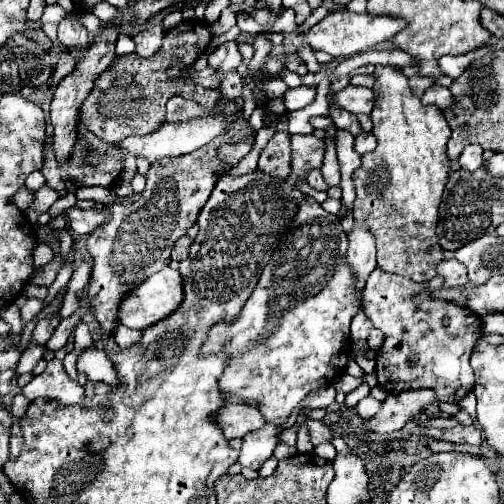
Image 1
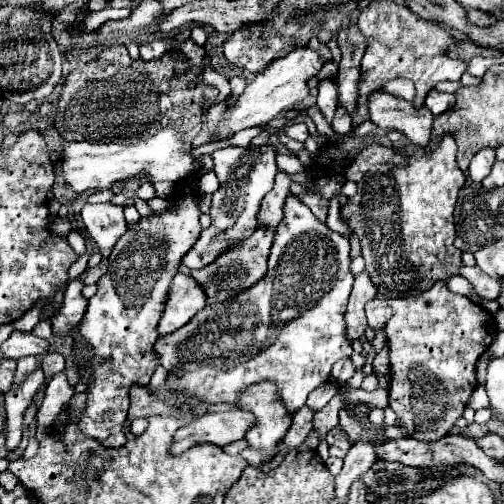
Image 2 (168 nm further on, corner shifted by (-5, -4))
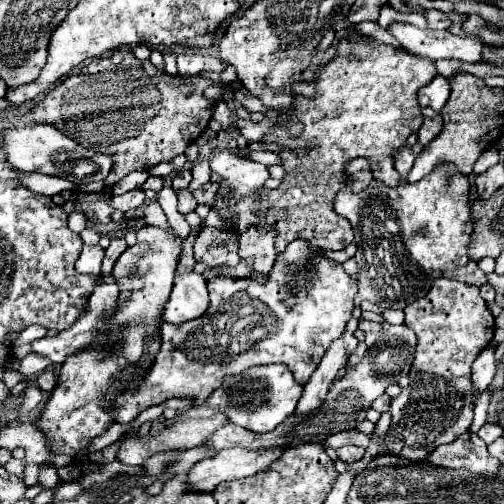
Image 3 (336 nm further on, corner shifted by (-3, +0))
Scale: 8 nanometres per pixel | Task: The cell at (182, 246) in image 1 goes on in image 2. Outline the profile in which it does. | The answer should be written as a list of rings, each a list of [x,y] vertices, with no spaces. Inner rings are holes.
[[[226,146],[212,152],[214,172],[218,176],[220,188],[212,194],[210,218],[212,224],[200,232],[198,242],[182,258],[190,270],[208,266],[222,252],[246,240],[256,230],[256,214],[260,210],[262,198],[272,190],[276,168],[276,150],[272,146]]]

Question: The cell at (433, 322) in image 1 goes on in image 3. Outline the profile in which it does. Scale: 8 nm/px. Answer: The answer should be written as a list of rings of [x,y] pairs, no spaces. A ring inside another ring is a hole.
[[[436,278],[428,294],[404,308],[406,320],[404,324],[416,334],[416,354],[412,364],[412,384],[400,392],[398,398],[392,400],[392,424],[386,432],[386,442],[392,446],[392,452],[404,456],[408,460],[422,460],[430,454],[436,446],[456,440],[464,430],[472,424],[472,408],[470,408],[470,394],[472,394],[472,380],[470,380],[470,366],[476,356],[492,342],[496,324],[494,316],[488,310],[488,304],[480,298],[478,286],[470,286],[450,278]]]

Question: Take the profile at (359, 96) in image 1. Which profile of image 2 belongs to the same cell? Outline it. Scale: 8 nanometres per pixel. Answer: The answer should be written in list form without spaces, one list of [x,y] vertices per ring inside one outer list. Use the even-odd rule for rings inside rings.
[[[376,92],[370,96],[368,108],[372,122],[378,128],[398,130],[418,146],[426,146],[430,142],[434,116],[426,106],[416,110],[410,102],[402,98],[396,98],[388,92]]]

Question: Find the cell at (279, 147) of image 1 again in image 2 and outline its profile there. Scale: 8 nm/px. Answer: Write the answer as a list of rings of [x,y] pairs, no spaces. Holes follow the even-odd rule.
[[[284,172],[276,174],[274,188],[262,200],[262,206],[258,212],[258,226],[276,230],[276,226],[282,222],[282,216],[284,216],[284,200],[290,194],[290,190],[288,190],[290,184],[292,184],[292,180],[288,174],[284,174]]]

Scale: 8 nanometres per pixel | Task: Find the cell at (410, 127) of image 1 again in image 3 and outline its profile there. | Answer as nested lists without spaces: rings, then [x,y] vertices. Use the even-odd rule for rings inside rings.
[[[450,162],[438,164],[426,178],[414,184],[400,184],[396,188],[390,188],[382,180],[374,178],[362,192],[352,192],[350,186],[342,188],[334,198],[334,212],[352,224],[354,244],[358,246],[358,252],[354,256],[358,264],[358,294],[354,298],[354,304],[358,306],[362,300],[368,300],[380,308],[402,310],[410,302],[424,298],[424,294],[430,290],[432,280],[440,276],[482,286],[486,282],[486,274],[478,270],[478,264],[472,262],[466,252],[468,238],[472,234],[468,192],[468,176],[460,174]]]

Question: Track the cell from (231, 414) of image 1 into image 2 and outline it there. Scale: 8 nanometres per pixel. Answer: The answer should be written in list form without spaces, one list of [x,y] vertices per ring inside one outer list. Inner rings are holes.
[[[230,410],[218,414],[204,414],[190,424],[182,426],[174,434],[174,442],[170,446],[170,454],[182,454],[186,448],[196,444],[214,444],[226,446],[244,438],[246,430],[254,424],[254,416],[244,410]]]

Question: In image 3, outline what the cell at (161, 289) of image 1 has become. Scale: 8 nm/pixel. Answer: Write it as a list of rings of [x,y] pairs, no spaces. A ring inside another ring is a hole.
[[[180,274],[174,280],[174,288],[164,310],[164,322],[168,324],[184,324],[204,314],[208,308],[208,288],[206,280],[196,274]]]

